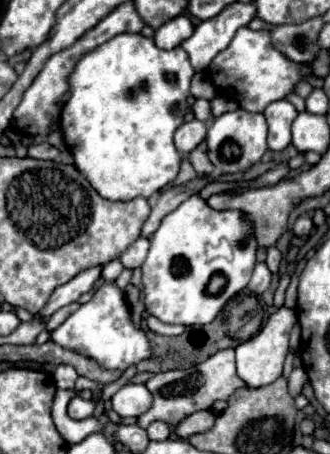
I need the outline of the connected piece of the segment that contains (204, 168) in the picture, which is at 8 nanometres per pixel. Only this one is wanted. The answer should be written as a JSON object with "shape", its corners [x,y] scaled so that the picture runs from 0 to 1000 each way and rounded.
{"shape":[[[603,315],[579,337],[573,337],[573,355],[579,363],[591,368],[597,385],[621,385],[621,381],[645,381],[652,368],[645,359],[633,359],[633,346],[627,346],[627,315]]]}

